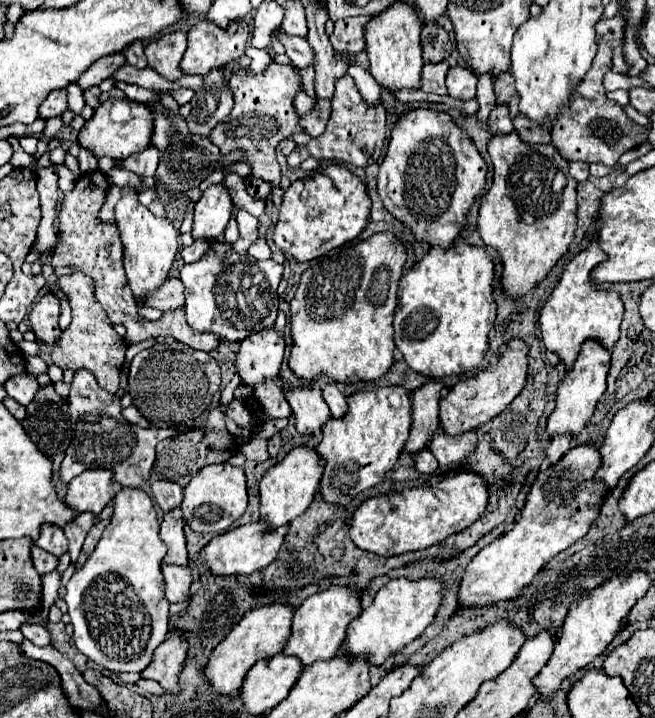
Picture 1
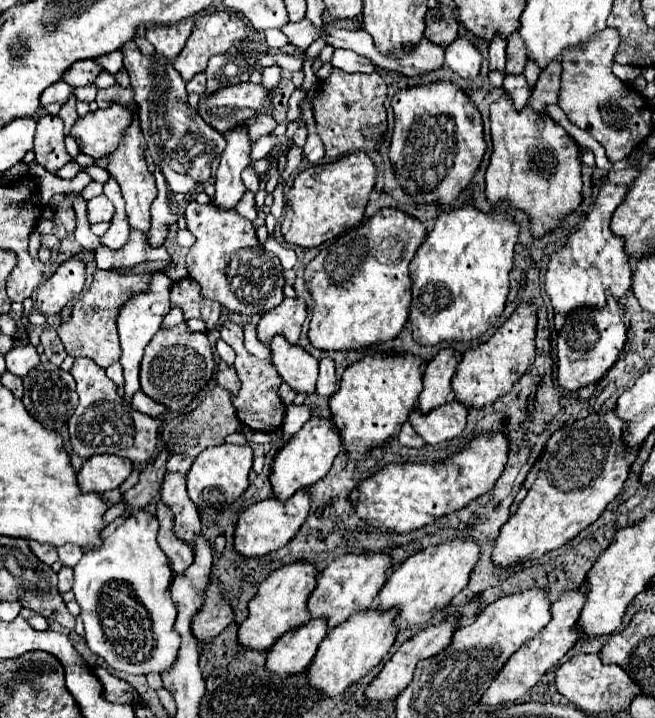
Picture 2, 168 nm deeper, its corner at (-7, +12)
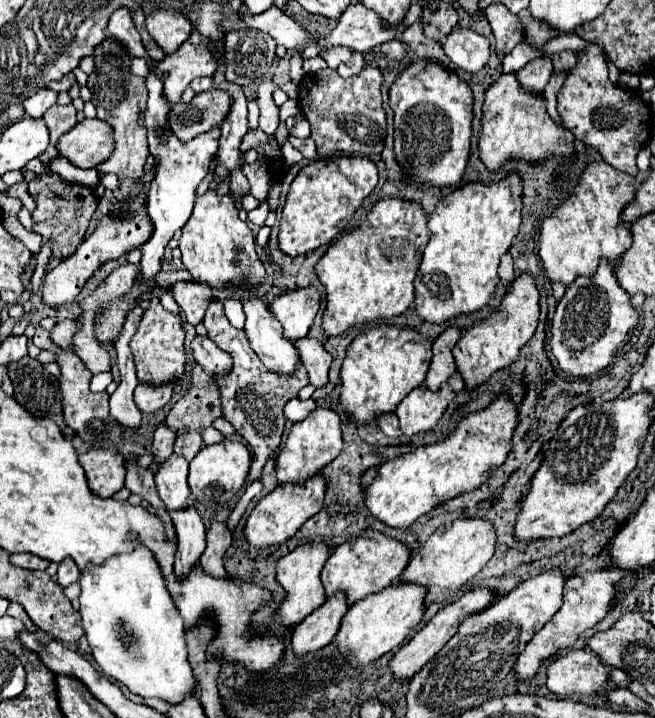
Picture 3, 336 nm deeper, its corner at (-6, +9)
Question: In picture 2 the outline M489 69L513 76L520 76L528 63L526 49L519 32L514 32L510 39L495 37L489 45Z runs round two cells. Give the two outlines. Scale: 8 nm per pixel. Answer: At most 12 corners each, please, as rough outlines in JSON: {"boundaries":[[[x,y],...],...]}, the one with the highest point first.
{"boundaries":[[[519,32],[506,41],[506,74],[520,76],[528,63]],[[506,40],[488,48],[490,71],[506,73]]]}

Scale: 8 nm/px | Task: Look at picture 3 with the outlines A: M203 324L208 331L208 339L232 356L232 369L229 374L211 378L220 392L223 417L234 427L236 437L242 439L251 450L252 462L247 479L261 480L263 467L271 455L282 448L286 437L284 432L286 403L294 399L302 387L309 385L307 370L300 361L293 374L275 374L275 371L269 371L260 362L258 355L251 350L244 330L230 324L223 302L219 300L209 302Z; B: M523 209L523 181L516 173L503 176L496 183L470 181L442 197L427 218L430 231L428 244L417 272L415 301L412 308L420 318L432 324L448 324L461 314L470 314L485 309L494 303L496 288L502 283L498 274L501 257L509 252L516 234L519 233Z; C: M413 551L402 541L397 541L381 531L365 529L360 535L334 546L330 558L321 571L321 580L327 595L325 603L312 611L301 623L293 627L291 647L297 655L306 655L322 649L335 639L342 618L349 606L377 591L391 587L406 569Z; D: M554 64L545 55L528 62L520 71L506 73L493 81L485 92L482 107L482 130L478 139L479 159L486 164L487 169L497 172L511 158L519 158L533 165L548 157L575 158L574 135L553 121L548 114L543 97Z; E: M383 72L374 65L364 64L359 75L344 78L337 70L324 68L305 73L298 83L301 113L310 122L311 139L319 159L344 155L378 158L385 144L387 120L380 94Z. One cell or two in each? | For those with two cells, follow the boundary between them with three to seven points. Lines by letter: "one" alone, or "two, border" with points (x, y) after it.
A: one
B: one
C: two, border (327, 596), (340, 590), (346, 596), (346, 601), (349, 605)
D: two, border (516, 72), (515, 77), (521, 86), (542, 94)
E: one

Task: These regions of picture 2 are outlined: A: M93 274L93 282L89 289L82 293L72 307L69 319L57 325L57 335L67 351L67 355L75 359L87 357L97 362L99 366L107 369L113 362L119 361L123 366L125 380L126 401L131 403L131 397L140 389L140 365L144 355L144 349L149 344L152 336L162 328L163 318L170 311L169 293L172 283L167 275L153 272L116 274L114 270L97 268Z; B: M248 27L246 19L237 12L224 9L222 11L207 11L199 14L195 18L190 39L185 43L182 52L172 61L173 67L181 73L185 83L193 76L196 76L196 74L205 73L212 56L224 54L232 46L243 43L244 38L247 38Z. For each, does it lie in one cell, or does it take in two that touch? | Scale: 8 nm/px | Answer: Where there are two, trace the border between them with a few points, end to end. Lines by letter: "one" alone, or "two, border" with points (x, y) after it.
A: two, border (153, 273), (145, 290), (133, 295), (118, 312), (116, 327), (121, 350), (119, 360)
B: one

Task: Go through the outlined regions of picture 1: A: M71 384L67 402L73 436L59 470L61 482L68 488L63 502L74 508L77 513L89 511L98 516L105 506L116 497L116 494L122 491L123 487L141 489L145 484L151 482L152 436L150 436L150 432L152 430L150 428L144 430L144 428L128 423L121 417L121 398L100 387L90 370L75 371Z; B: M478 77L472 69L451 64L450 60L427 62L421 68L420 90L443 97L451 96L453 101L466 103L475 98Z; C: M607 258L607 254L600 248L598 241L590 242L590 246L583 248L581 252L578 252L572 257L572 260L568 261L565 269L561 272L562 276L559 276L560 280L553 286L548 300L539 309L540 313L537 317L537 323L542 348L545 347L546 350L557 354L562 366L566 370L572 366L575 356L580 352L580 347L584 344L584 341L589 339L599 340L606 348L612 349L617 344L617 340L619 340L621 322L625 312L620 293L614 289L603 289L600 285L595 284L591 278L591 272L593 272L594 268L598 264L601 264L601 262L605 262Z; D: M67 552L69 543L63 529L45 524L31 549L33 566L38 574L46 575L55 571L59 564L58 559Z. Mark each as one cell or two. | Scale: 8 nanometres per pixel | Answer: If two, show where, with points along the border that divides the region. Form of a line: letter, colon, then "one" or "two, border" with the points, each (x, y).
A: two, border (67, 485), (84, 469), (104, 467), (123, 486)
B: two, border (451, 64), (444, 76), (447, 94)
C: one
D: two, border (34, 544), (46, 551), (58, 558)

